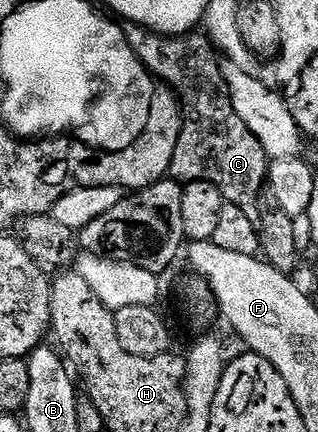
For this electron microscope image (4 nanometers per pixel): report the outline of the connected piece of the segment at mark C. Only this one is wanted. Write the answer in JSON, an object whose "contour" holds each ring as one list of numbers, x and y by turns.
{"contour":[[123,21,121,28,144,68,174,91,182,108,180,140,176,140,169,177,179,184,216,184,229,205,238,206,248,220,257,223,260,195,268,182,268,159,260,140,248,132,248,124,232,108,213,41,205,33,167,36,128,21]]}

